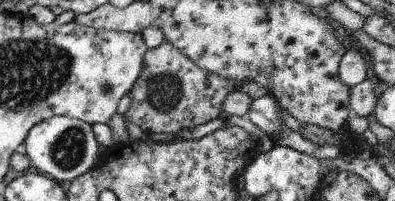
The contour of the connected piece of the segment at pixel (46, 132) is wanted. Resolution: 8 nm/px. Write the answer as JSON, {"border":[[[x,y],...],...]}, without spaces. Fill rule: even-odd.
{"border":[[[53,116],[30,129],[23,151],[29,157],[32,170],[70,183],[90,171],[99,155],[99,143],[95,141],[91,124],[69,116]]]}

